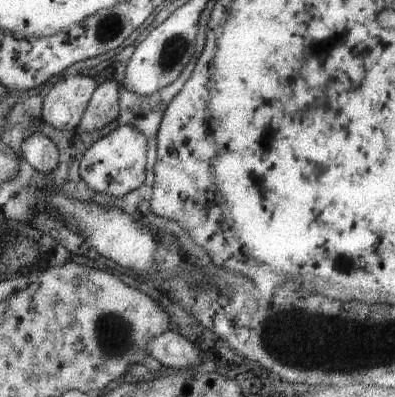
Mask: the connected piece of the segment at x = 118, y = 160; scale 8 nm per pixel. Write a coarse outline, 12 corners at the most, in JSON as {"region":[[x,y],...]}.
{"region":[[118,126],[84,150],[79,176],[123,196],[144,181],[144,134]]}

